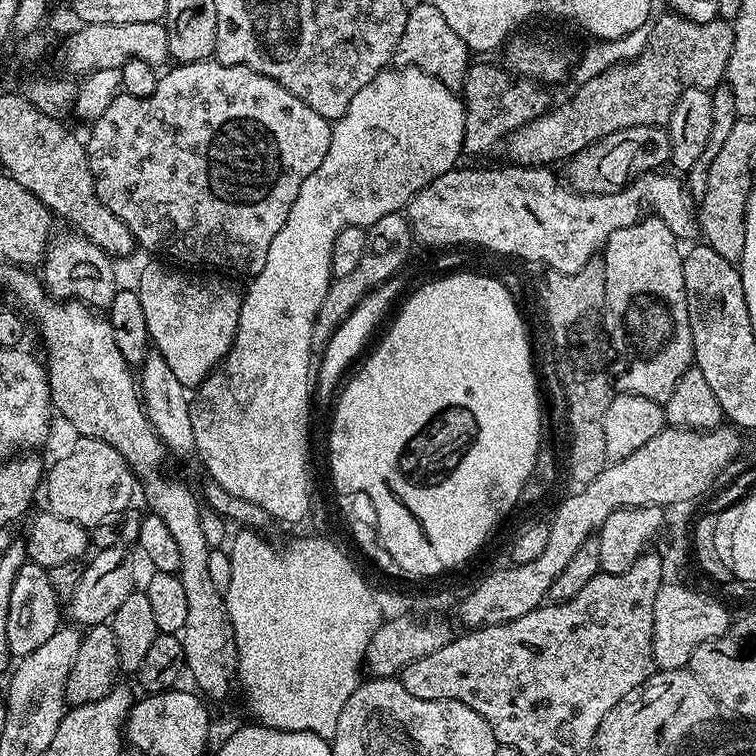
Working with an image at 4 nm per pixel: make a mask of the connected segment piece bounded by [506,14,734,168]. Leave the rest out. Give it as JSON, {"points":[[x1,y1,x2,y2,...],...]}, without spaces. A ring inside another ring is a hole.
{"points":[[667,14,657,15,650,28,650,43,638,58,607,68,602,74,590,78,579,85,572,100,565,104,549,107,543,116,523,124,517,132,511,132,506,141,508,156,513,165,522,168,543,168,567,162,578,150,606,138,606,134,614,134,618,130,626,130,630,126,650,126,651,124,667,125,670,114,682,98,682,94,691,88,715,89,724,80,724,71,730,62,730,50,734,50,734,30,731,23,719,18,699,24,687,20,685,16]]}

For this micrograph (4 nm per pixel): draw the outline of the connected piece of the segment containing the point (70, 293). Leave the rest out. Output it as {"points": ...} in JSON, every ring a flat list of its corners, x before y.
{"points":[[68,230,65,236,53,235,42,261,42,283,49,295,58,300,79,300,93,310,106,310,118,290,116,268,113,257,107,256,102,249,77,234]]}

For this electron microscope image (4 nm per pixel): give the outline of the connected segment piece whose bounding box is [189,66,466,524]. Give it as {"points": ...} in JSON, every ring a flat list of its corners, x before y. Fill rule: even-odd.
{"points":[[389,66,379,72,374,82,366,82,354,98,350,98,350,106,346,106,346,114,332,124,332,137,330,138,330,150,326,150,326,158,322,158,322,166,302,182,302,190,298,190,298,198,294,198,294,206,290,206,290,214,286,217,286,226,278,230,274,242,270,242,270,251,266,254,266,266,257,276,251,277,252,284,243,293,238,314,238,330,232,343,232,348,222,361,222,366,217,367,211,374,198,385,196,398,191,401,190,421,194,430,194,442,196,443,195,455,204,463,204,468,209,472,211,483,222,486,230,494,238,498,246,498,246,502,254,502,254,506,262,506,266,514,273,521,285,520,288,524,296,524,308,512,312,504,312,488,308,485,308,407,312,404,312,392,314,396,314,353,312,351,312,335,314,334,314,322,318,314,318,306,322,306,322,298,326,298,326,290,333,282,332,267,330,266,330,250,334,250,334,238,338,238,338,230,346,230,346,226,358,226,367,229,378,218,386,218,386,214,399,212,434,178,451,172,457,167,459,156,464,152,464,101,453,89,447,88,438,78,426,74,417,68,401,68]]}

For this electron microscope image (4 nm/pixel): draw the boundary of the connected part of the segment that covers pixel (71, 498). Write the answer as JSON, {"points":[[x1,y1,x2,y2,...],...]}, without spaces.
{"points":[[93,436,73,439,72,449,46,472,46,492,48,488,47,511,58,514,70,522,78,522,82,527,92,529,102,518,126,510,132,503,132,495,137,495,138,481,132,474,131,466,105,440]]}

